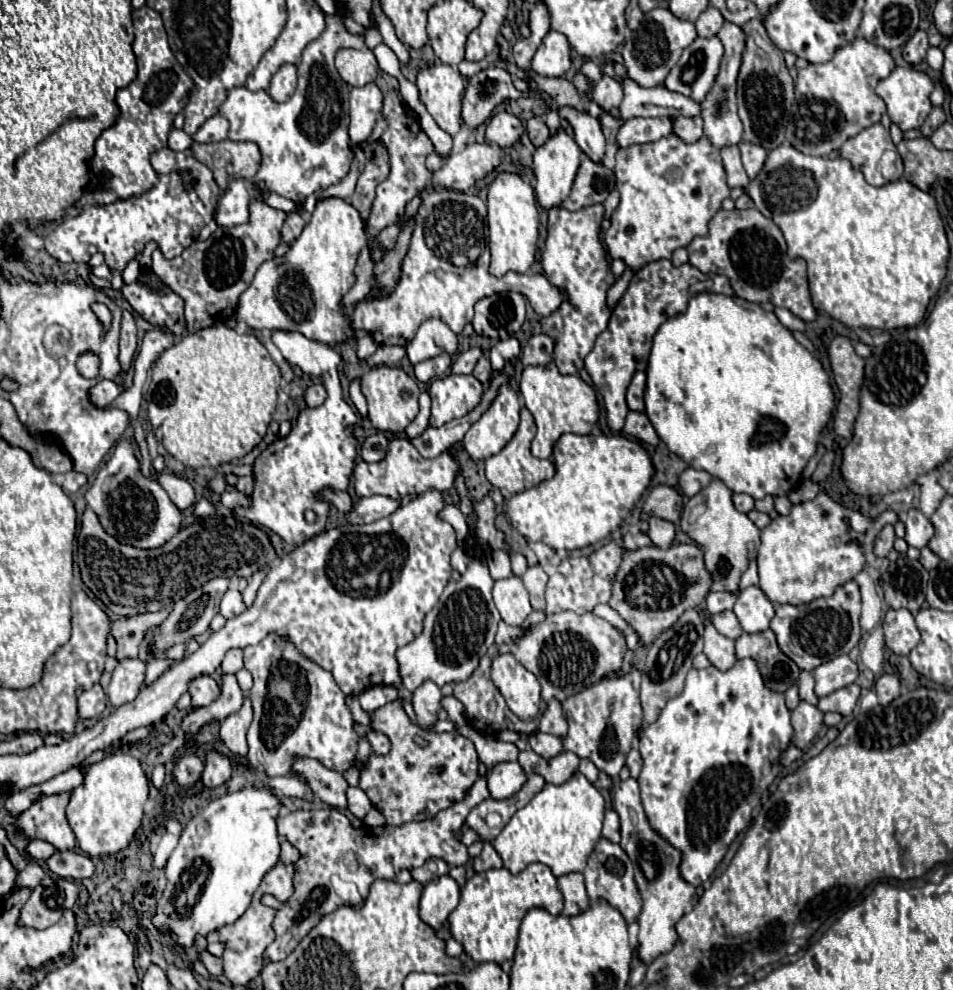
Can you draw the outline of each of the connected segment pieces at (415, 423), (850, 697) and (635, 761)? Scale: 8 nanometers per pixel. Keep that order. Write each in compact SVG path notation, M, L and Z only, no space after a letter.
M424 391L419 396L419 413L405 428L406 435L411 439L420 436L429 426L431 397Z
M851 684L851 686L845 686L845 688L829 694L829 696L819 698L817 708L821 712L839 712L843 716L849 716L859 700L859 694L861 694L859 684Z
M637 746L629 752L629 756L627 756L627 768L629 768L629 772L631 772L631 776L633 778L637 778L639 776L639 772L641 772L641 756L639 756L639 752L637 752Z

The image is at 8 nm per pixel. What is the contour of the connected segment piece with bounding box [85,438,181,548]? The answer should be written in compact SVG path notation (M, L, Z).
M123 438L115 446L111 458L99 470L85 498L99 516L105 532L117 538L121 544L135 548L159 548L181 530L181 512L169 500L159 482L141 474L139 460L135 456L135 444L129 438Z

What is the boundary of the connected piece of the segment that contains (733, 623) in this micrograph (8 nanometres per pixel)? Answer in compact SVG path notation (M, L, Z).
M725 610L725 612L715 614L715 616L711 618L711 622L713 622L713 626L717 628L717 632L721 632L723 636L727 636L727 638L731 638L731 640L739 638L741 632L743 632L743 628L739 626L739 620L737 620L737 616L735 616L733 610Z

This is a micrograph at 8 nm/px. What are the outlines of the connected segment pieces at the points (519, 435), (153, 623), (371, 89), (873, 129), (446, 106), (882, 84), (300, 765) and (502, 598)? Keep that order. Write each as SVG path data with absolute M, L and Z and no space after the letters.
M527 408L521 410L521 424L515 432L515 436L511 438L511 442L495 456L489 456L485 460L485 474L487 474L487 480L495 486L495 488L501 488L505 492L521 492L521 490L527 490L543 480L549 480L553 478L555 474L555 468L553 468L553 462L551 460L541 460L541 458L535 458L529 450L531 446L531 440L535 438L535 422L533 422L533 416Z
M157 610L157 612L143 612L127 618L117 618L111 624L111 634L117 640L117 660L123 658L135 658L139 654L141 640L147 634L153 634L159 630L161 622L169 616L169 610Z
M373 82L351 90L351 96L349 96L349 116L351 116L349 136L351 136L351 144L355 148L363 146L363 140L369 138L369 134L375 126L375 120L379 118L381 104L383 104L383 94Z
M873 124L859 132L855 138L849 138L841 146L841 156L847 158L853 168L861 170L869 184L885 186L887 182L891 182L879 170L879 162L885 150L895 150L895 144L881 124Z
M447 64L425 66L417 74L417 86L421 100L427 106L433 120L449 134L461 128L461 96L463 80L457 68Z
M895 68L887 78L879 80L879 84L875 86L875 92L885 100L887 104L887 112L889 118L893 120L893 124L897 124L903 132L907 130L919 130L927 118L927 114L931 112L931 100L929 94L933 90L931 78L925 72L919 72L915 68Z
M295 758L293 774L303 778L311 786L311 790L319 796L319 800L323 800L325 804L329 804L333 808L345 808L347 806L345 790L349 784L345 782L345 778L339 772L327 770L319 760Z
M519 576L497 580L493 586L493 600L501 618L511 626L521 626L533 612L527 588Z

